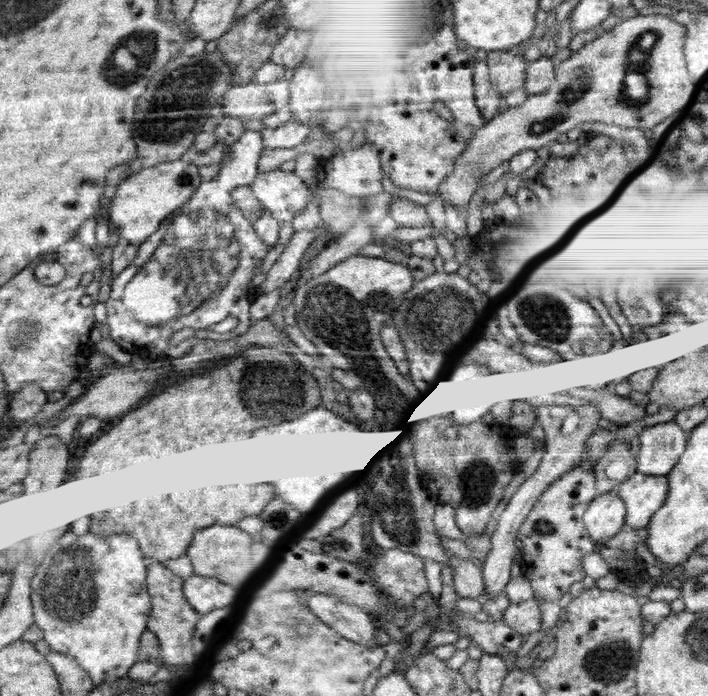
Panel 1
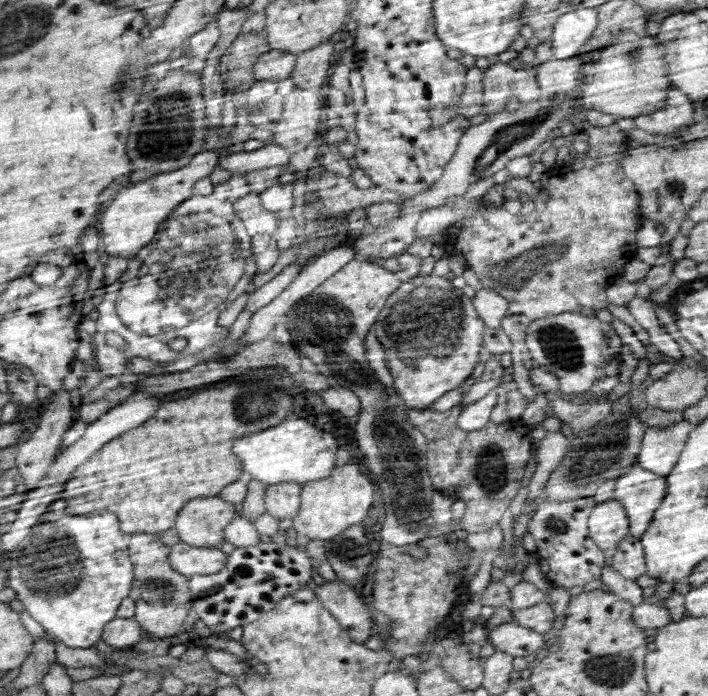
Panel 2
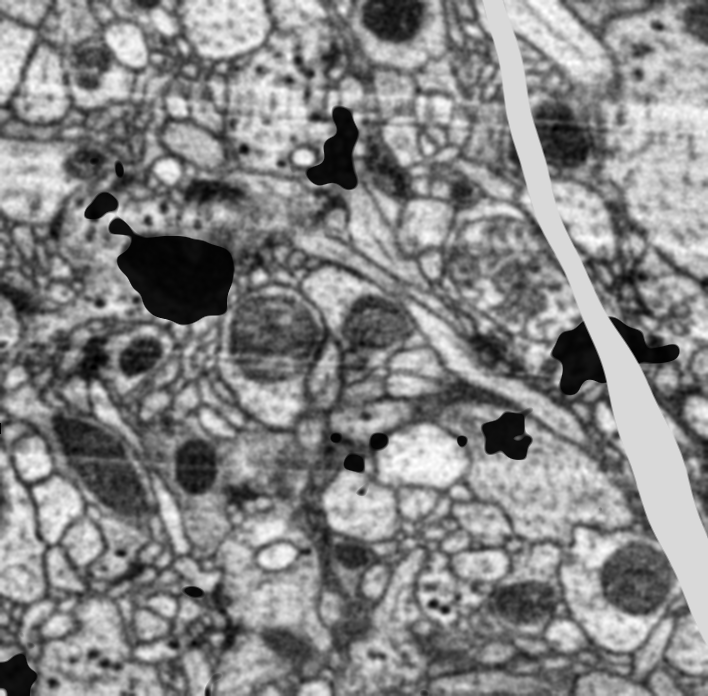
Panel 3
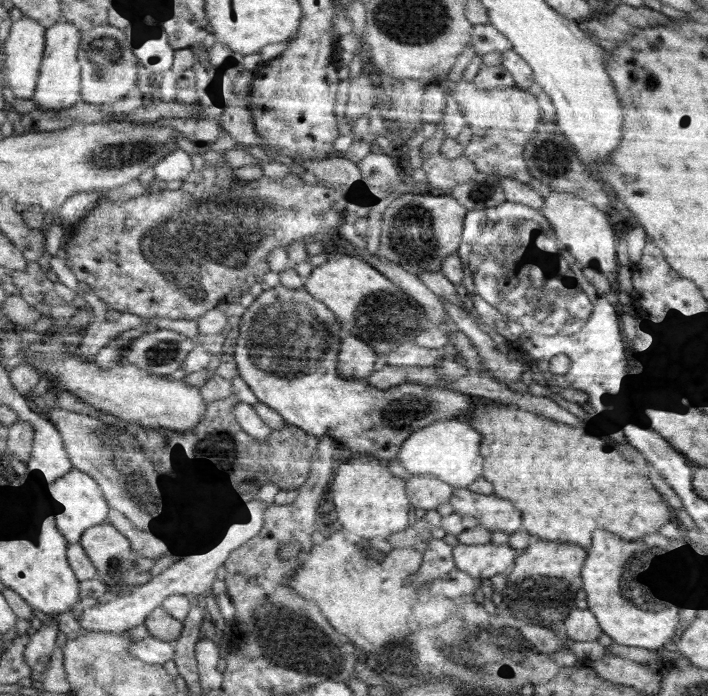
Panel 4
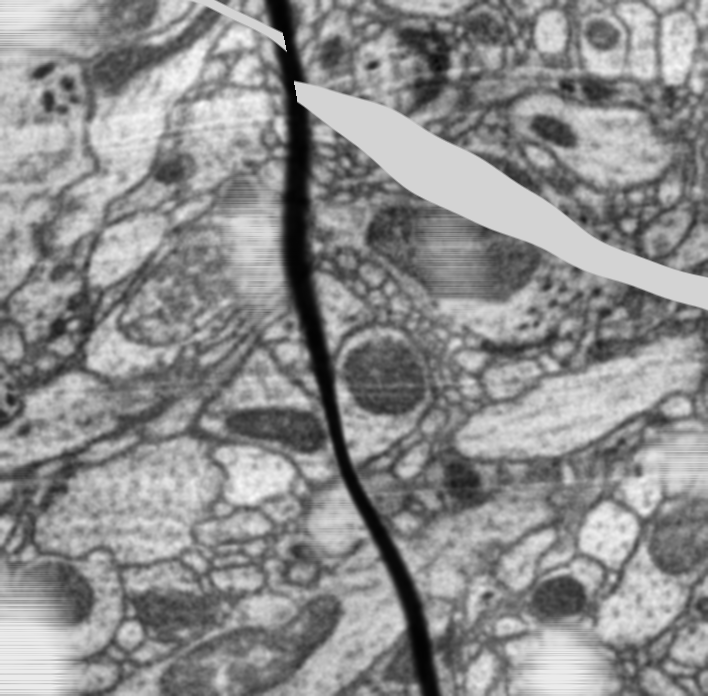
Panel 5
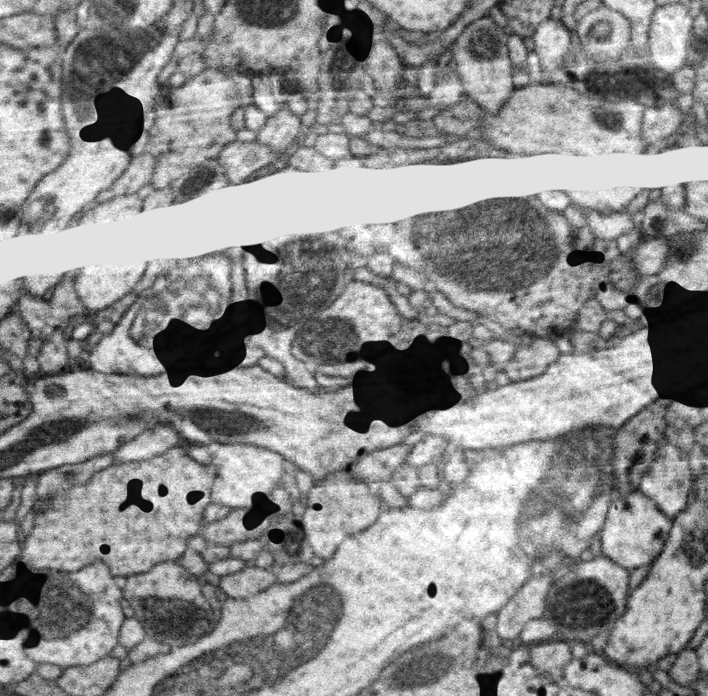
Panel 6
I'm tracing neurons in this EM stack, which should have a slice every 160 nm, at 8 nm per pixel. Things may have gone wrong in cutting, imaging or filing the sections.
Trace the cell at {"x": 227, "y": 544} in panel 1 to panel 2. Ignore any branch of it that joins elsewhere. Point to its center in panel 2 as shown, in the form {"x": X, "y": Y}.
{"x": 203, "y": 523}

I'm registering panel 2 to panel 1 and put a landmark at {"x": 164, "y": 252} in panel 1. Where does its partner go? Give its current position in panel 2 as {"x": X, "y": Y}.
{"x": 160, "y": 260}

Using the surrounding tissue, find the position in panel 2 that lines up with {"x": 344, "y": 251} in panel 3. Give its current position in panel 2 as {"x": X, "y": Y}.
{"x": 353, "y": 247}

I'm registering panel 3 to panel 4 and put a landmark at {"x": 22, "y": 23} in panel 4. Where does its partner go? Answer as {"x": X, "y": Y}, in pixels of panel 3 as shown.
{"x": 7, "y": 28}

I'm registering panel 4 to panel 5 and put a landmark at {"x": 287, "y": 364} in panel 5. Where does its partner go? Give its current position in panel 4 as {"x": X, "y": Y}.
{"x": 432, "y": 351}

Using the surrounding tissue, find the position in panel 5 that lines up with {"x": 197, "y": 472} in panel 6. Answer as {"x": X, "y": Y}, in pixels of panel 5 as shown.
{"x": 194, "y": 471}

